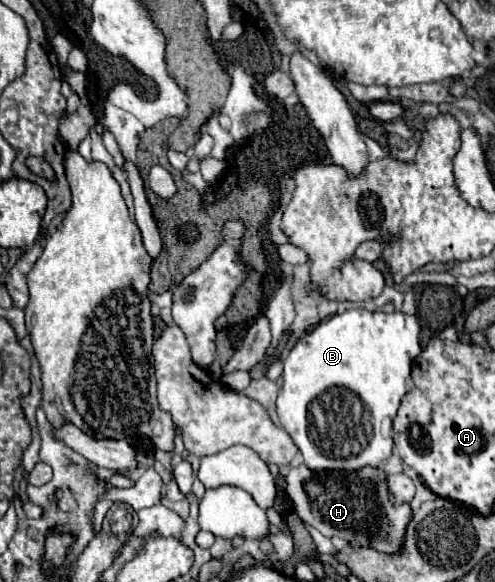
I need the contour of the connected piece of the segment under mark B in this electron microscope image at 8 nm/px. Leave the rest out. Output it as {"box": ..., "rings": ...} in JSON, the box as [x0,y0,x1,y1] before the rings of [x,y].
{"box":[277,309,421,471],"rings":[[[349,309],[321,321],[289,351],[283,361],[285,369],[281,375],[283,387],[277,397],[277,415],[311,471],[359,471],[363,467],[381,467],[391,457],[391,423],[401,397],[413,387],[411,363],[421,353],[419,331],[421,327],[415,315]]]}

